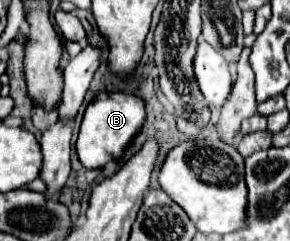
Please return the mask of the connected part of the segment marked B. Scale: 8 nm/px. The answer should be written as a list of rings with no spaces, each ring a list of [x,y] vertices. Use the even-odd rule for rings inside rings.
[[[101,92],[87,106],[83,114],[79,138],[75,144],[79,162],[85,168],[93,170],[93,168],[105,166],[111,160],[117,160],[127,148],[127,144],[131,142],[131,138],[141,130],[143,122],[145,122],[145,104],[141,98],[125,94],[125,92]]]

